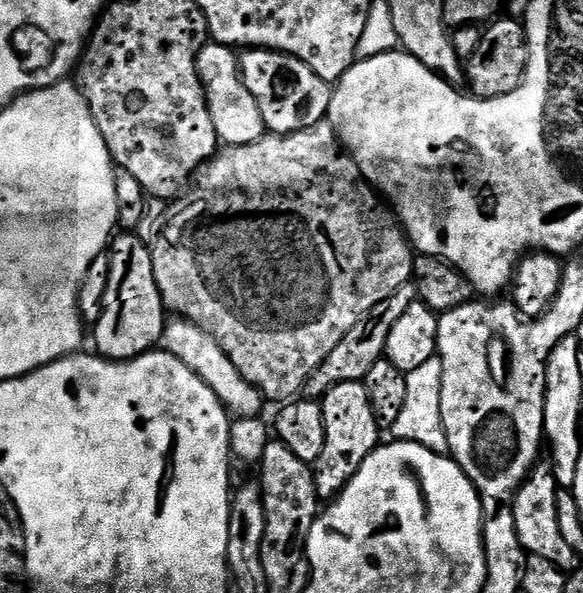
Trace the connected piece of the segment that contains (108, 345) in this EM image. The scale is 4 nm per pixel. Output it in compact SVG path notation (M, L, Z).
M128 231L123 235L125 237L117 236L111 242L108 287L104 296L104 304L100 306L100 315L94 321L94 325L96 325L95 352L112 361L128 361L131 357L155 350L164 340L164 322L166 320L164 300L158 291L158 283L154 281L154 263L150 245L138 237L135 232Z

